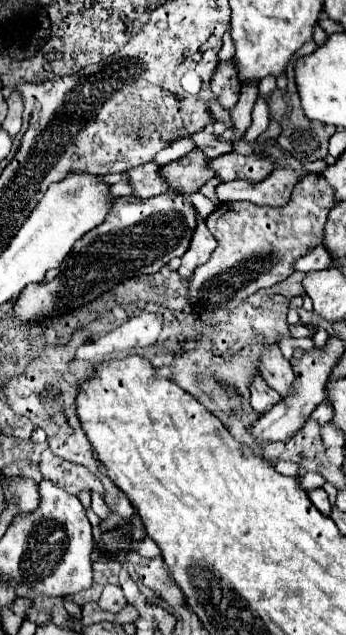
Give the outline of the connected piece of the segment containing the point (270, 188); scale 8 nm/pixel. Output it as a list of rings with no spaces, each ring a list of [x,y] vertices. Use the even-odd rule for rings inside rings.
[[[275,169],[261,183],[247,181],[229,181],[217,185],[217,197],[221,201],[249,201],[253,205],[281,207],[287,203],[299,175],[293,169]]]

